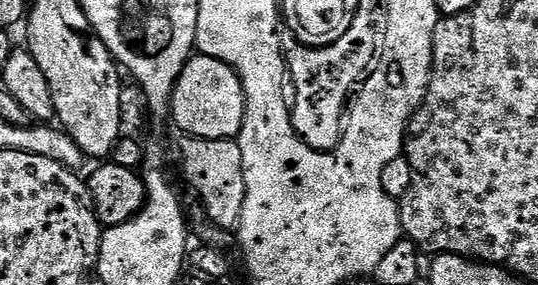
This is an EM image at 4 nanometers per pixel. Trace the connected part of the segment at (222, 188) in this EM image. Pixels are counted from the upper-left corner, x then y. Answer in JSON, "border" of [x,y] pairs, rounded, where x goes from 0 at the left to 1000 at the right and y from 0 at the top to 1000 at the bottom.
{"border":[[[340,481],[338,498],[338,596],[353,635],[357,663],[368,677],[383,751],[416,807],[433,811],[446,772],[446,744],[454,730],[454,561],[446,547],[441,495],[411,484],[387,491],[385,484]]]}

